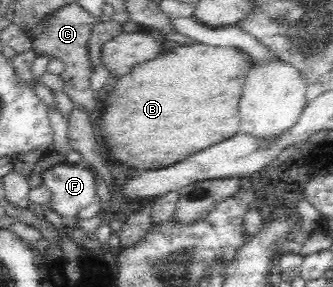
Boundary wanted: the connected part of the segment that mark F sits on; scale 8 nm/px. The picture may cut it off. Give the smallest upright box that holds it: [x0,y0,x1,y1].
[43,162,98,220]

